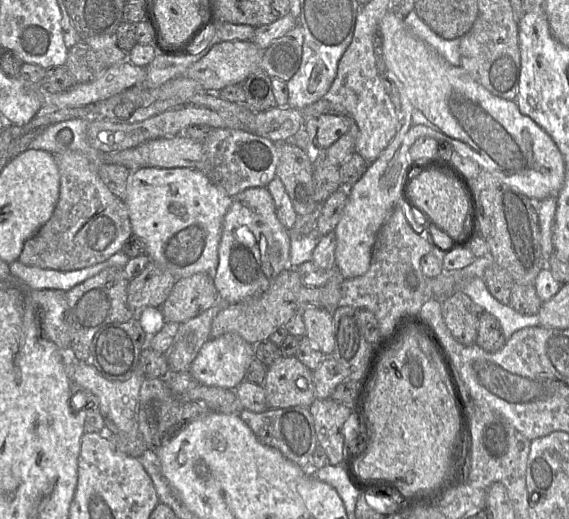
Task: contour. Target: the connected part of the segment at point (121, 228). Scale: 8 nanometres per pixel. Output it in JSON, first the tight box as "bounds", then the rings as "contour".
{"bounds":[17,150,132,271],"contour":[[[66,150],[53,154],[60,175],[60,192],[50,219],[28,239],[17,259],[23,265],[73,271],[101,263],[121,251],[132,235],[129,211],[100,179],[97,164]]]}

